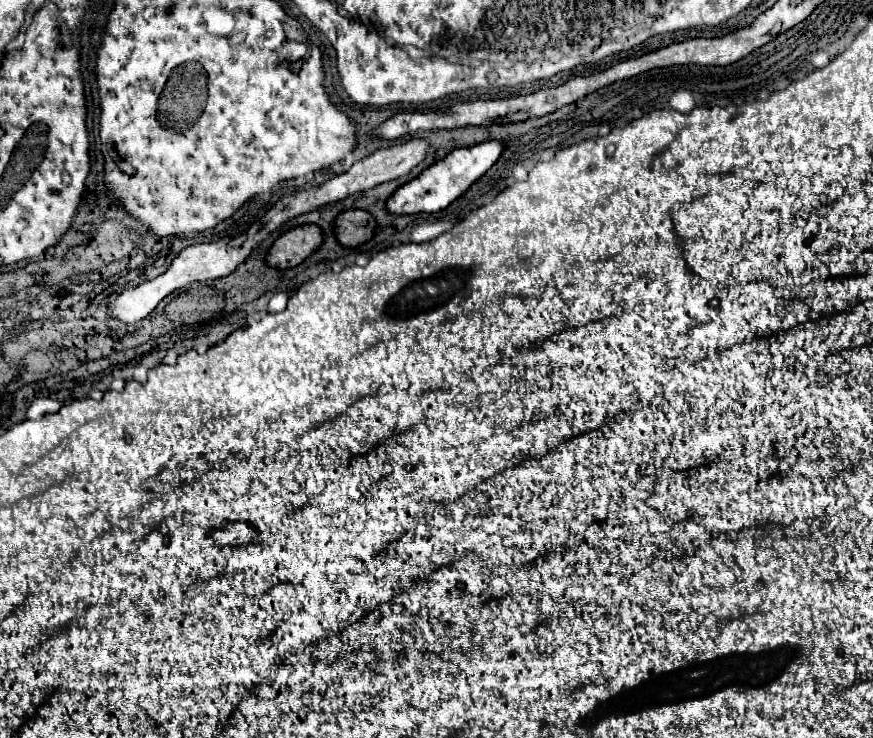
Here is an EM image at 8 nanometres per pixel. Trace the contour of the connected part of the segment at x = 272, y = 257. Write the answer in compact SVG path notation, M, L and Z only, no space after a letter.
M314 224L296 226L286 230L282 236L274 240L270 252L266 256L266 264L270 268L294 268L304 258L308 258L322 244L322 232Z

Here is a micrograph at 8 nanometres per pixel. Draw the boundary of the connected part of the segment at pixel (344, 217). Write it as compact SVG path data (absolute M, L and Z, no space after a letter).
M344 210L336 216L334 224L336 240L346 248L364 244L368 238L372 238L376 228L376 220L364 210Z

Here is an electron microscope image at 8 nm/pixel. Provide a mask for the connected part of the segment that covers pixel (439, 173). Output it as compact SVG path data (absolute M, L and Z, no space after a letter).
M486 140L482 144L476 144L472 148L456 148L452 150L444 160L438 160L430 168L426 168L422 174L418 174L414 180L406 182L402 188L398 188L386 202L386 208L390 214L434 214L450 206L456 198L460 198L480 176L490 170L496 160L502 154L502 144L496 140Z

